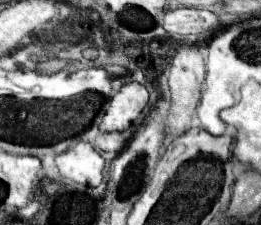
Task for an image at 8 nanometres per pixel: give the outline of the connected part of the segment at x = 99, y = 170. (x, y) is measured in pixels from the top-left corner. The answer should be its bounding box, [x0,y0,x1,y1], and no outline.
[55,142,105,186]

